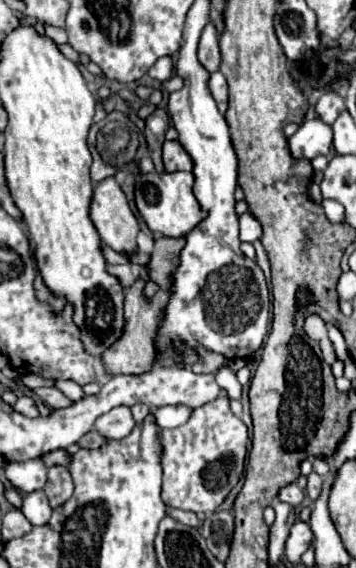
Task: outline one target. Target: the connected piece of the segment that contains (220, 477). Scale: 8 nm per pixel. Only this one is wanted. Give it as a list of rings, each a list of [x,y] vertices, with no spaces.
[[[225,397],[193,409],[189,421],[175,429],[159,433],[163,491],[161,499],[167,507],[193,513],[213,513],[237,485],[247,455],[247,427],[237,419]]]

